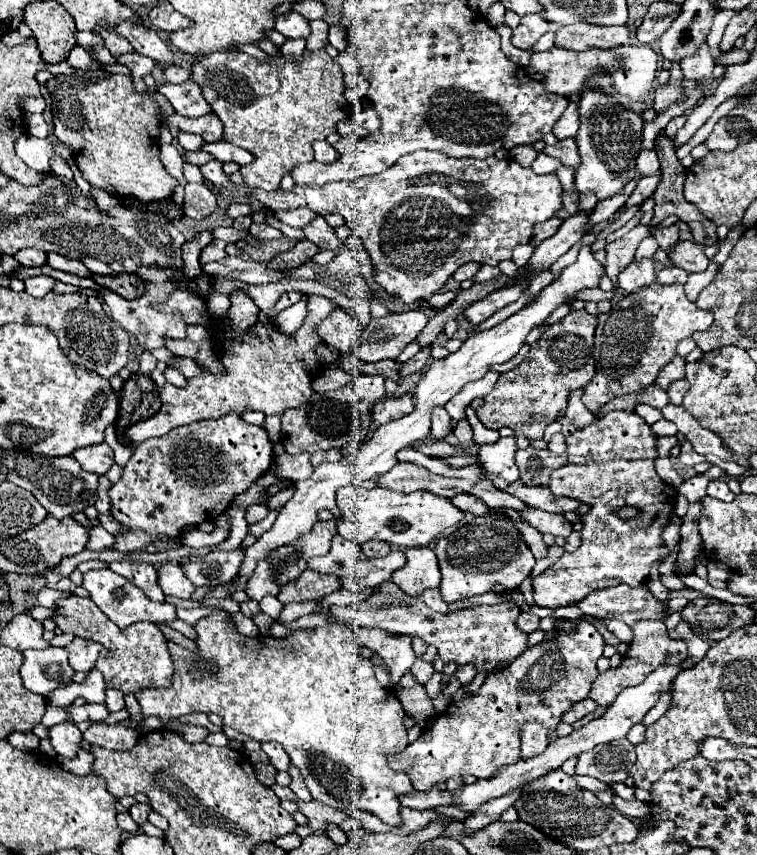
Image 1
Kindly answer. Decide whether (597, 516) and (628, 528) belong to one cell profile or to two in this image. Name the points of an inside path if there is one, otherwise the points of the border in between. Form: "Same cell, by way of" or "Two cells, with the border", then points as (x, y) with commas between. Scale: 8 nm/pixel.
Same cell, by way of (613, 521)

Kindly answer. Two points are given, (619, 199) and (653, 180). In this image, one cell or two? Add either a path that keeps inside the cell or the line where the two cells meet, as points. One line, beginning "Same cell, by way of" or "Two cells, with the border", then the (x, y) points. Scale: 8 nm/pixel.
Two cells, with the border (625, 208), (626, 202), (629, 200), (629, 197), (633, 194), (635, 187), (637, 187), (639, 181), (644, 176)

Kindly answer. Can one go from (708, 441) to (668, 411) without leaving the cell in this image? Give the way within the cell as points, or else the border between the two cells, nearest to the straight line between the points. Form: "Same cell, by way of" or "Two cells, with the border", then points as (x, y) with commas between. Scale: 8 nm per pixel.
Same cell, by way of (690, 422)

